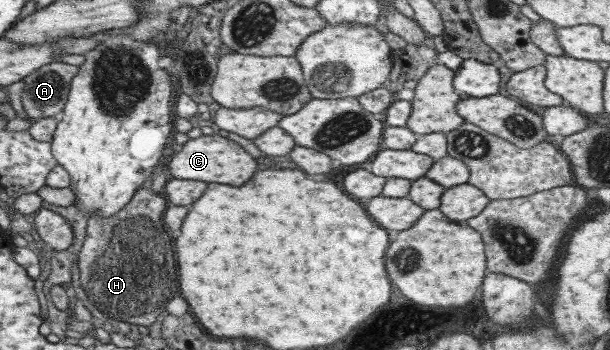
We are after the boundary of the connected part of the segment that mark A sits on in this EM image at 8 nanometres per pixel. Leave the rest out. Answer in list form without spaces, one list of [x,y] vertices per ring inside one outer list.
[[[53,61],[24,76],[20,100],[25,115],[38,120],[60,112],[75,73],[77,66]]]

